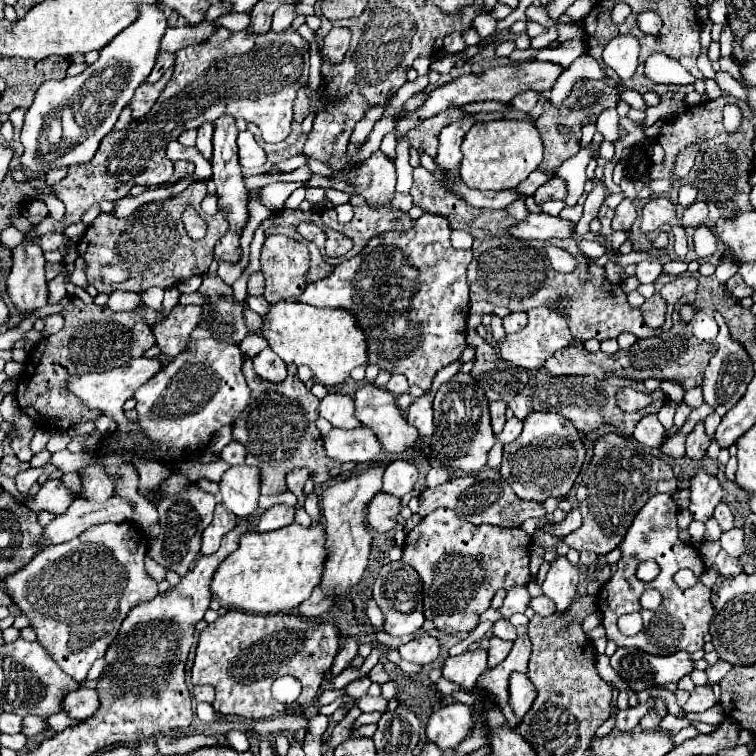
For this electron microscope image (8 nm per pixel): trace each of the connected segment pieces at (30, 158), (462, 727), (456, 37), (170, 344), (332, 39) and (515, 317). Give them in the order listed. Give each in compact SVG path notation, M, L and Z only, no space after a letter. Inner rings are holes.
M140 4L138 20L122 30L110 44L100 50L100 58L90 64L82 74L64 80L46 80L34 96L32 106L24 116L20 142L24 152L20 164L26 172L44 176L46 172L72 164L86 164L94 158L100 140L114 128L122 108L132 100L134 90L148 78L156 56L160 38L166 30L166 18L158 4ZM58 118L62 122L62 138L58 146L46 142L50 122Z
M450 704L436 710L426 724L428 742L440 746L440 750L456 748L472 730L472 708L464 704Z
M452 32L444 38L444 50L446 52L462 52L466 48L466 42L460 32Z
M174 306L168 318L152 326L156 336L156 346L164 356L178 356L188 346L188 336L192 328L200 322L200 306Z
M332 28L324 38L322 54L326 54L332 62L340 62L350 44L350 30L348 28Z
M520 312L520 314L510 314L510 316L506 316L506 318L502 320L502 324L504 324L504 330L506 330L508 334L520 332L520 330L526 326L526 314L524 314L524 312Z

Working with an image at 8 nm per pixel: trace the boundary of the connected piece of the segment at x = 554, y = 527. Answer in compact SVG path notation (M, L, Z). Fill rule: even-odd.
M574 508L574 510L570 510L570 512L566 514L566 518L564 518L560 524L548 523L542 529L546 532L550 532L550 534L554 534L554 536L566 536L566 534L578 530L580 526L582 526L580 510Z

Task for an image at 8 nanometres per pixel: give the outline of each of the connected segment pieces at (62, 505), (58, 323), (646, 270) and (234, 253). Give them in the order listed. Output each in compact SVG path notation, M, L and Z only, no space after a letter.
M46 480L38 494L26 502L26 506L32 510L32 512L38 512L38 510L48 510L52 514L62 514L72 502L72 494L70 490L62 484L62 480Z
M50 314L50 316L46 316L44 336L48 336L48 334L54 334L54 332L58 332L58 330L60 330L62 326L64 326L64 320L62 320L62 316L60 316L60 314Z
M640 262L636 266L636 278L640 280L640 284L648 284L648 282L654 282L662 272L662 264L660 262Z
M228 230L214 246L214 258L226 260L226 262L238 262L238 246L240 246L240 234L234 230Z

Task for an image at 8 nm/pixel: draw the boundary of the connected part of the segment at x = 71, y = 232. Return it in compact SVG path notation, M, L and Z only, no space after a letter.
M78 222L78 224L68 226L68 228L64 230L64 236L66 236L68 240L72 240L72 242L80 242L80 238L82 238L84 232L86 232L86 224L84 224L84 222Z

